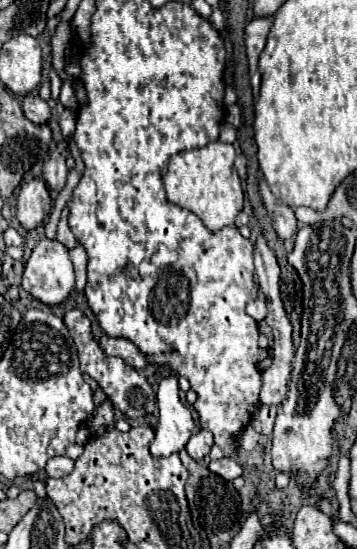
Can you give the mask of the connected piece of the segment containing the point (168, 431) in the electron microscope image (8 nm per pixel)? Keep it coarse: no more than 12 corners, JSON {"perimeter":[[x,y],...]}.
{"perimeter":[[176,372],[158,384],[154,456],[180,452],[194,428]]}

